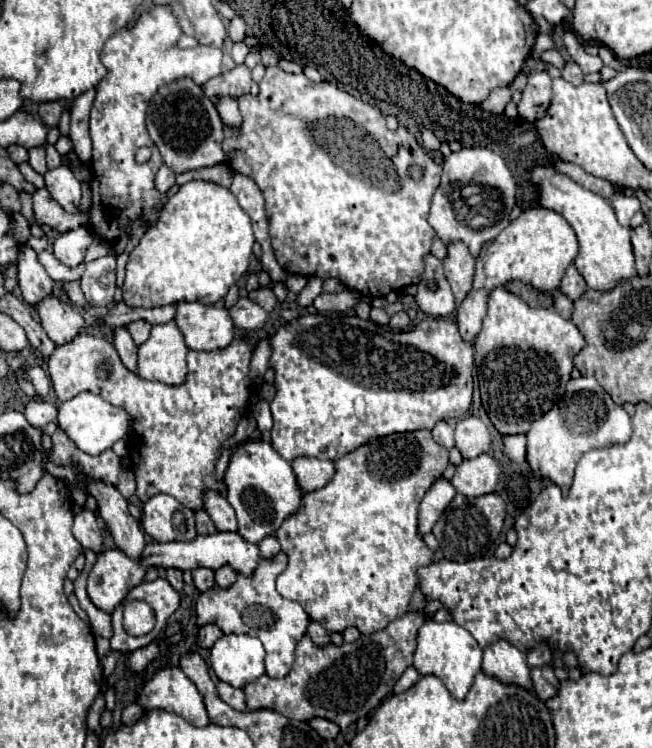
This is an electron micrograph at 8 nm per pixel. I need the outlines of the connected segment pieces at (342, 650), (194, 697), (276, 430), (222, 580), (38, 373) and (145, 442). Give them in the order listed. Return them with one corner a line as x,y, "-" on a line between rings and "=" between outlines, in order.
423,610
407,612
405,616
393,620
387,628
361,636
355,642
343,642
341,646
317,646
309,636
303,636
295,648
295,662
289,674
283,678
269,678
263,674
255,682
247,684
243,688
245,704
249,710
269,708
303,722
315,716
327,718
345,730
359,718
369,716
383,698
391,694
399,676
413,662
413,640
423,622
=
181,668
159,670
139,694
143,710
167,710
185,718
193,726
207,726
211,720
197,686
=
305,314
297,320
287,322
281,326
277,332
269,334
269,344
271,344
271,358
269,366
275,370
275,398
271,402
271,414
273,414
273,430
271,430
271,444
273,448
285,458
285,460
295,460
297,456
315,456
323,460
337,460
351,452
353,448
379,438
387,434
397,434
397,432
415,432
421,428
433,428
439,420
449,420
449,418
461,418
469,412
471,408
471,394
473,394
473,346
463,340
457,320
451,318
425,318
417,322
411,330
407,332
391,332
371,320
361,320
359,316
343,316
343,314
=
228,565
215,571
215,581
222,588
228,588
235,582
237,573
=
41,366
27,368
25,374
23,374
23,378
35,386
35,392
37,392
39,398
47,396
47,392
49,392
49,380
47,380
47,374
45,374
45,370
=
81,334
71,344
57,348
49,356
47,368
59,402
71,400
81,392
93,392
99,394
109,404
123,408
133,418
133,430
129,434
129,456
133,462
133,472
137,478
137,496
141,502
149,500
159,492
165,492
177,498
187,508
197,510
203,508
203,500
201,500
203,488
213,488
221,494
225,492
225,484
215,480
213,470
221,444
229,436
233,436
237,422
241,420
243,412
249,406
249,398
253,396
253,384
247,374
249,358
251,358
251,348
247,340
233,340
233,344
229,344
229,348
223,348
221,352
191,350
187,356
187,366
191,370
187,374
187,382
181,386
165,386
161,382
149,382
143,380
141,376
133,376
131,372
125,372
125,366
121,364
117,350
105,338

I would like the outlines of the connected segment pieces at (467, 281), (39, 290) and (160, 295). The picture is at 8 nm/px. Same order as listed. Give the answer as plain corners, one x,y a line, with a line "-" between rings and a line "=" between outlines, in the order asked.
463,242
447,244
447,256
443,260
443,270
445,270
445,278
449,280
457,302
461,302
471,290
473,268
475,268
475,258
471,256
469,248
=
21,246
19,252
19,288
23,292
23,300
29,306
37,306
41,300
49,298
53,294
53,280
47,276
43,266
37,262
37,252
=
191,180
171,196
155,230
147,230
129,252
123,302
133,308
155,308
179,302
215,304
245,274
253,242
249,214
239,206
237,198
223,186

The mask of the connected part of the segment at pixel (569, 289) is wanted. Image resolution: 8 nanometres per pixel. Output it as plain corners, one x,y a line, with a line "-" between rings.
571,264
567,270
565,270
565,276
561,280
561,290
565,292
565,296
569,296
571,300
577,300
583,296
587,284
583,280
583,276
577,272
577,268

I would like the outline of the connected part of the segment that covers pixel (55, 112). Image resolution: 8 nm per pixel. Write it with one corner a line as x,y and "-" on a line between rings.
41,102
39,104
39,116
51,128
55,128
59,124
61,114
63,114
63,102

